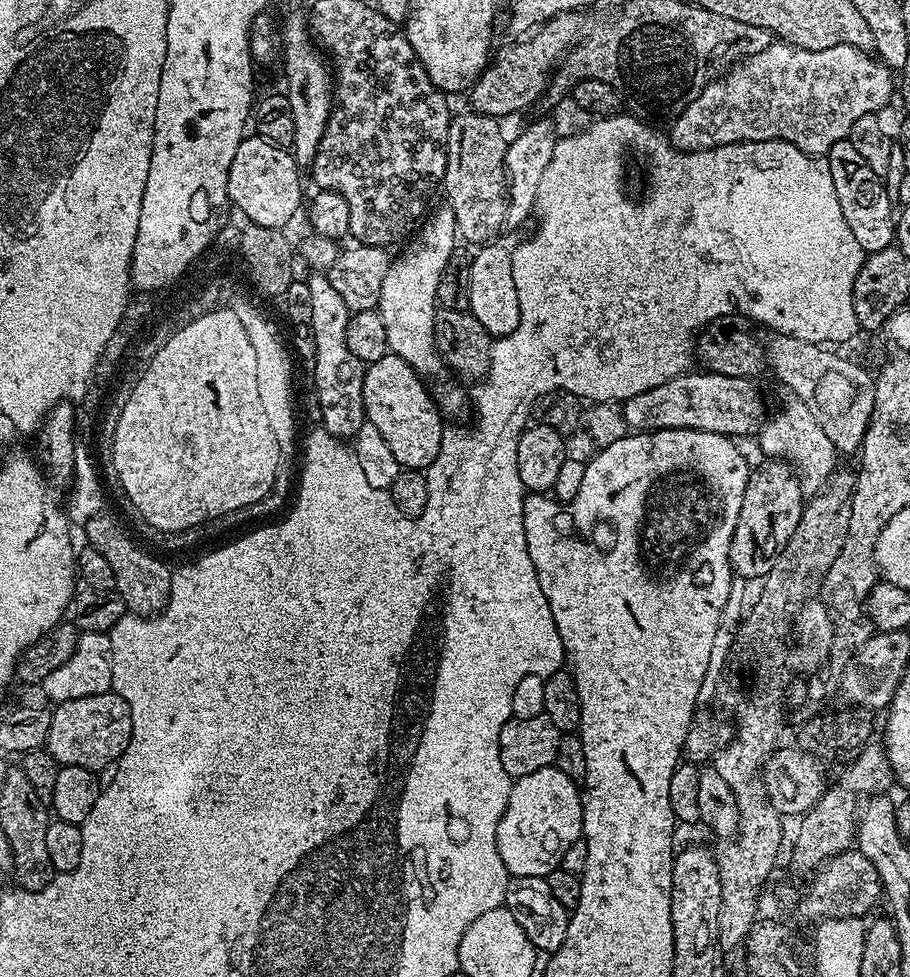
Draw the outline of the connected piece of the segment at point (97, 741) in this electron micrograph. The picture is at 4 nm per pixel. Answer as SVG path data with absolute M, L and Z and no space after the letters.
M114 691L62 702L55 705L51 713L46 747L61 766L82 766L99 773L101 768L120 759L132 737L130 706Z

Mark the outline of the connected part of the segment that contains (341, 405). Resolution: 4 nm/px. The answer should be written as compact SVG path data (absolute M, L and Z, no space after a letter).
M312 274L306 283L310 290L310 322L307 327L312 331L312 352L316 355L312 380L316 383L316 400L320 403L319 423L331 436L352 438L366 422L362 394L366 366L354 358L350 346L346 346L346 322L350 313L338 290L334 290L324 274Z

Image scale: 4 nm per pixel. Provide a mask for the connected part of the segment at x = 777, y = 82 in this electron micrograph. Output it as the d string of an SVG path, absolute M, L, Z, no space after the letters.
M773 42L770 46L766 46L766 50L762 50L762 54L754 54L749 60L742 60L740 63L732 65L723 76L712 80L710 86L706 86L702 90L702 94L698 94L698 98L694 98L694 102L690 102L690 106L686 106L686 110L679 112L671 121L670 143L677 152L697 152L703 148L737 144L743 140L762 142L763 140L781 139L798 146L798 150L802 150L807 156L824 158L827 157L830 146L834 146L834 142L848 139L850 130L854 126L854 122L858 122L858 118L883 113L883 108L887 106L888 99L892 96L892 76L894 76L893 69L887 68L872 52L863 52L854 46L843 44L842 46L830 46L830 50L802 50L793 44Z

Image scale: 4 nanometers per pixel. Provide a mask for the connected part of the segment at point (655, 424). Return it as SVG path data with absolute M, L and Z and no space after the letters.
M689 370L683 376L675 376L662 386L654 386L654 390L646 390L634 398L623 401L622 413L624 421L629 429L637 432L657 432L663 428L689 428L690 430L702 430L703 432L717 432L723 436L741 438L759 433L765 423L764 404L756 393L755 379L747 376L723 376L717 372L707 370Z

